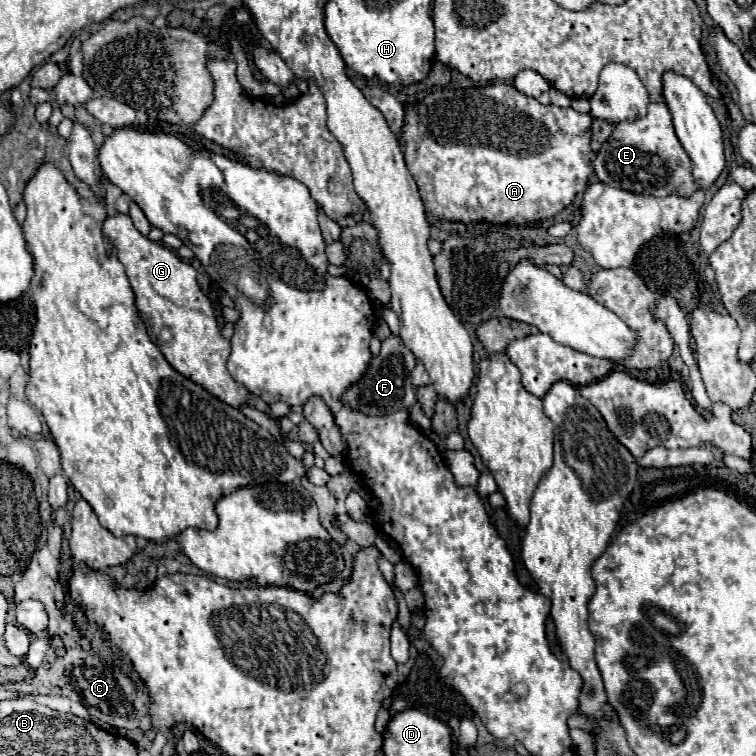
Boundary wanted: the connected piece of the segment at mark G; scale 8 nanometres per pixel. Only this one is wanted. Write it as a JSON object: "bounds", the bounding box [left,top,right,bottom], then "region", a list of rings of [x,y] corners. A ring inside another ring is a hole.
{"bounds":[104,214,250,408],"region":[[[128,214],[108,216],[104,220],[104,236],[114,244],[116,256],[124,264],[134,292],[138,316],[144,322],[150,340],[160,348],[168,364],[228,406],[240,408],[248,404],[250,392],[240,386],[226,368],[230,342],[220,334],[214,308],[196,282],[196,270],[190,264],[182,262],[178,254],[166,246],[150,242],[146,236],[142,236],[134,228]],[[162,330],[168,330],[164,340]]]}

